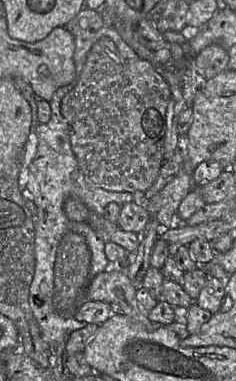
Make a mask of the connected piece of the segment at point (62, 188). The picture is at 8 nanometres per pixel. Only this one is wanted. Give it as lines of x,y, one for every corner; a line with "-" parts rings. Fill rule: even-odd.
104,25
92,37
76,38
74,63
76,76
73,82
60,87
51,101
51,118
46,124
35,127
37,136
36,155
28,166
28,181
25,189
37,207
35,217
35,273
29,291
29,305
38,322
41,335
52,349
66,340
73,331
87,323
76,319
79,308
89,301
88,287
99,273
110,270
110,261
105,254
106,242
84,222
70,220
64,211
64,202
69,196
79,197
87,208
98,215
104,215
109,203
123,206
129,202
142,205
143,202
130,192
105,190
87,179
80,170
70,142
70,127
61,113
61,102
78,83
88,52
102,37
111,39
121,54
130,60
141,59
121,38
112,25

